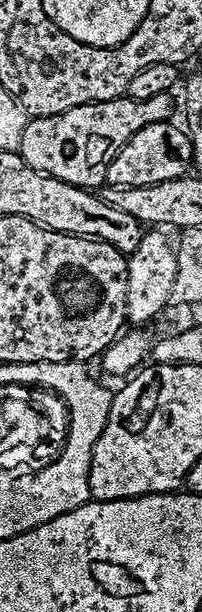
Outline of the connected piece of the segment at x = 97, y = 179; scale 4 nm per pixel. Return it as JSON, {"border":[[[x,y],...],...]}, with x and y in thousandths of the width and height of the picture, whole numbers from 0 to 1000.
{"border":[[[817,152],[673,167],[663,160],[594,157],[535,167],[446,167],[238,193],[153,193],[104,222],[84,250],[208,284],[366,304],[505,306],[535,268],[579,248],[599,248],[639,222],[738,203],[817,199],[851,191],[847,158],[842,152]]]}

